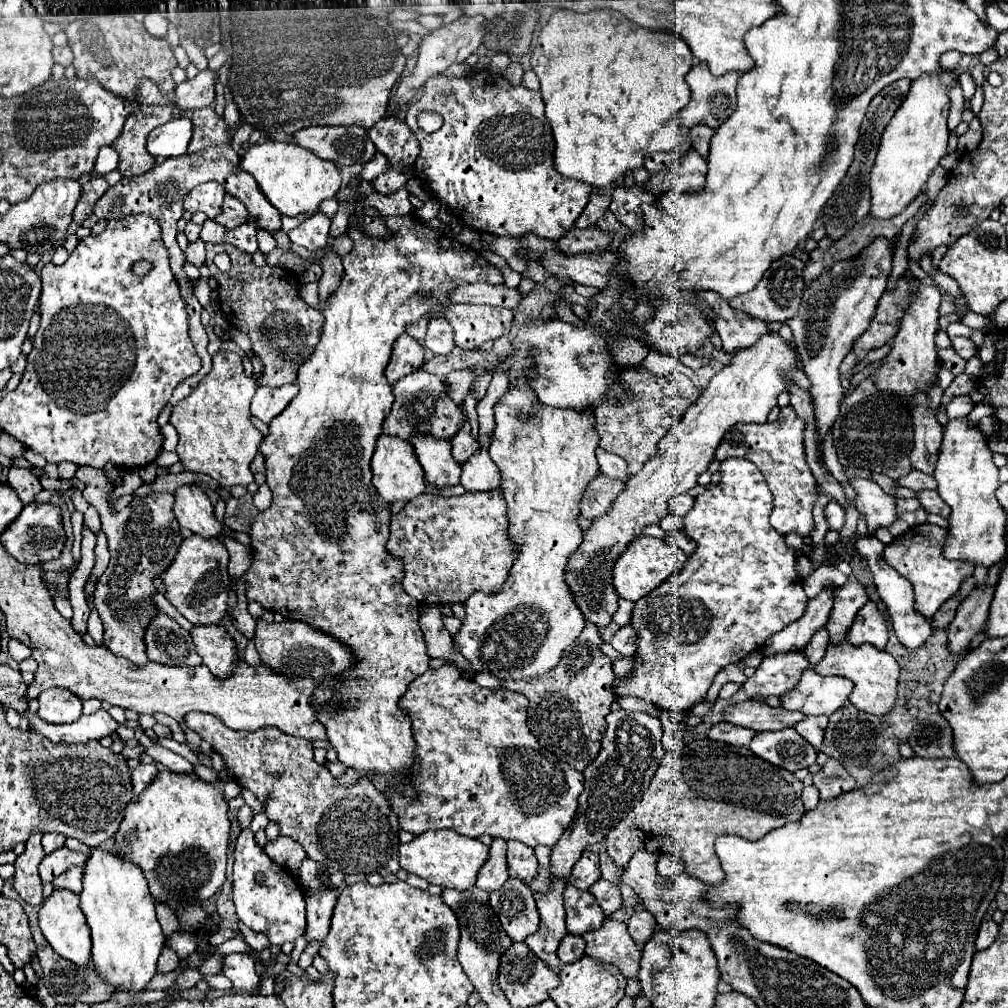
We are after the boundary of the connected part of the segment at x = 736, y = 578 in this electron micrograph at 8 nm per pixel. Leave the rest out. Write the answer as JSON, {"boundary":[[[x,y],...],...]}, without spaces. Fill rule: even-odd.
{"boundary":[[[737,457],[721,461],[719,471],[721,481],[697,495],[693,509],[683,519],[685,537],[697,543],[695,553],[687,557],[679,573],[635,603],[631,623],[639,633],[639,649],[635,653],[633,677],[619,681],[619,685],[615,681],[615,693],[635,695],[675,717],[703,701],[723,667],[739,663],[749,653],[761,649],[767,637],[797,621],[807,607],[807,595],[795,571],[797,553],[785,545],[783,535],[769,523],[773,497],[763,475],[751,461]]]}

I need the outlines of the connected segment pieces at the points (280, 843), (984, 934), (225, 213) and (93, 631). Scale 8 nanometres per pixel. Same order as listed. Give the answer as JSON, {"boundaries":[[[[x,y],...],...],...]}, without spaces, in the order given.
{"boundaries":[[[[279,837],[275,841],[267,841],[265,845],[265,853],[279,865],[291,869],[291,871],[297,871],[303,863],[303,859],[307,857],[307,853],[303,851],[303,847],[295,841],[291,841],[289,837]]],[[[993,919],[983,921],[983,923],[981,923],[981,929],[979,929],[979,935],[977,935],[977,941],[975,941],[977,951],[987,949],[987,947],[997,939],[997,935],[999,935],[999,925],[997,925]]],[[[225,195],[223,211],[213,221],[217,221],[219,225],[223,225],[225,229],[235,229],[235,227],[239,227],[239,225],[243,225],[247,221],[247,215],[249,213],[247,213],[245,205],[239,199],[235,199],[231,195]]],[[[89,597],[89,607],[91,607],[91,615],[89,615],[89,623],[87,623],[87,633],[101,645],[101,641],[103,641],[103,625],[99,621],[97,609],[93,607],[93,597]]]]}

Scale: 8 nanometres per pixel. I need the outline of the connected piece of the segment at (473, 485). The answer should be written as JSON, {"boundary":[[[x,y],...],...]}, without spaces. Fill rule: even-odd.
{"boundary":[[[481,447],[463,463],[461,485],[467,491],[493,491],[499,487],[499,469],[495,469],[487,447]]]}

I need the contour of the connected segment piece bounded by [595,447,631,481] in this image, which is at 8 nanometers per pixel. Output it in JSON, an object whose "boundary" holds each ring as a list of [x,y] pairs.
{"boundary":[[[601,447],[595,449],[595,455],[597,455],[599,469],[601,469],[603,475],[607,475],[607,477],[615,477],[615,479],[619,479],[619,481],[627,481],[627,479],[631,477],[627,463],[625,463],[619,455],[607,453],[607,451],[601,449]]]}

